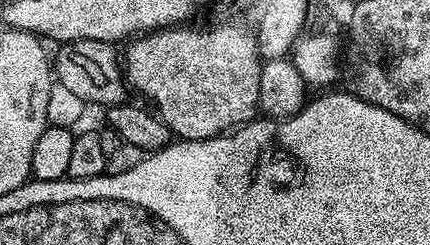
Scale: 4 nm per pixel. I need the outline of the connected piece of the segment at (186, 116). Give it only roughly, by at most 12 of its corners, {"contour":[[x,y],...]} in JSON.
{"contour":[[179,24],[135,37],[124,77],[171,135],[255,121],[249,29]]}

